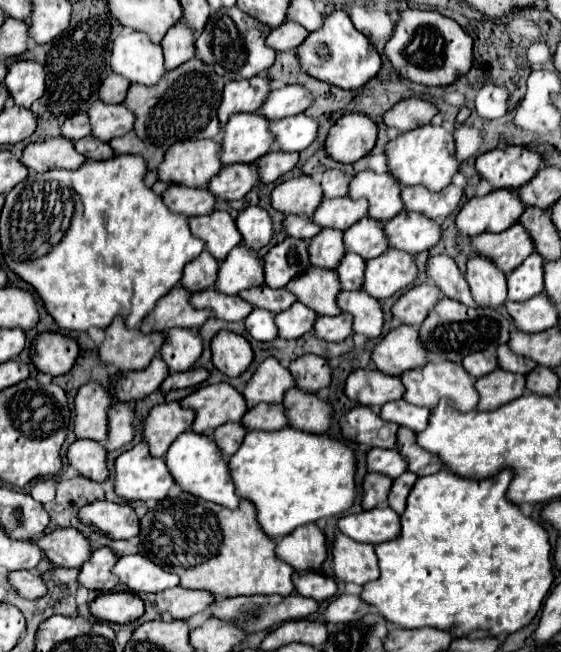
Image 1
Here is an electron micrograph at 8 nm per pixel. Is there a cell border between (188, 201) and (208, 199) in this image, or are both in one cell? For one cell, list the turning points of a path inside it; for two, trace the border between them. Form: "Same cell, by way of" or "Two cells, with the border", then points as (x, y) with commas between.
Same cell, by way of (196, 200)

